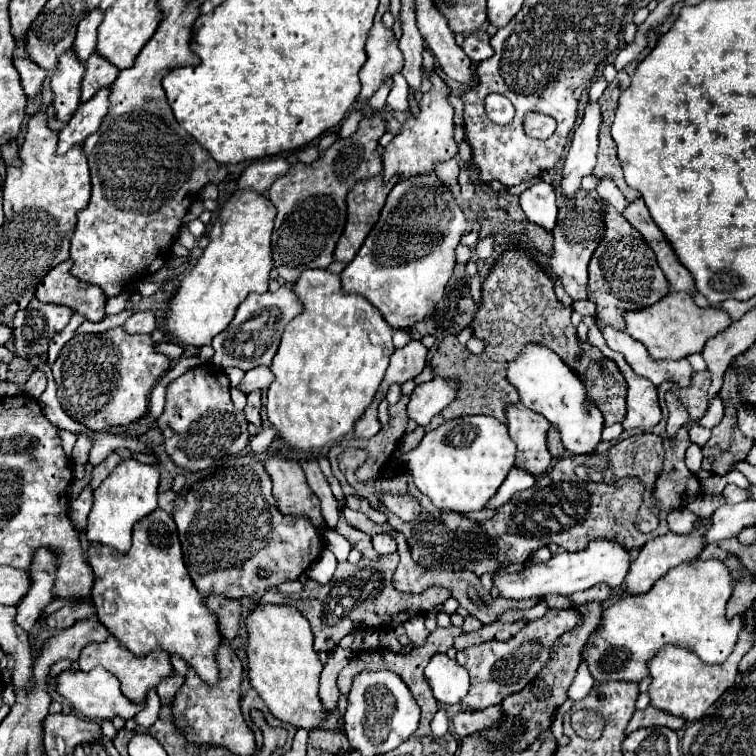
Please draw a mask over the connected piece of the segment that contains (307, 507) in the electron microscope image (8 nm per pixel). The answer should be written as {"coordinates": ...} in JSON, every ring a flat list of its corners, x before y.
{"coordinates":[[270,455,264,467,272,477,272,493,278,503,278,511,284,515,310,519,310,523,322,535,324,519,320,519,320,501,308,487,302,467,296,461,286,461,280,455]]}

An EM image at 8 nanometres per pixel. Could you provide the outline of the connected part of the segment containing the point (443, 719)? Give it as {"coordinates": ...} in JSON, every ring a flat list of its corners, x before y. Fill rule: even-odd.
{"coordinates":[[440,709,434,715,430,727,432,727,432,737,444,737,444,733,448,731,448,717,446,717,446,711,444,709]]}

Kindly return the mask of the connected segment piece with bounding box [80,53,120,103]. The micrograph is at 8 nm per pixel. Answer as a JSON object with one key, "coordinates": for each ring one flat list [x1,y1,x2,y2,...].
{"coordinates":[[92,53,90,61,86,63,86,75,82,79,82,95,80,101,86,103,90,101,100,89,110,87,116,77,118,77,118,69,114,65,108,65,108,61,104,61,100,55]]}

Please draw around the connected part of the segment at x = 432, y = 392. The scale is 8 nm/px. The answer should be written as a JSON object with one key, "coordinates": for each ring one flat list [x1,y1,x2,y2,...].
{"coordinates":[[434,377,428,383,416,385,408,403,408,417,416,421,416,425,426,427,444,407,448,407,458,391,458,383,454,379]]}

